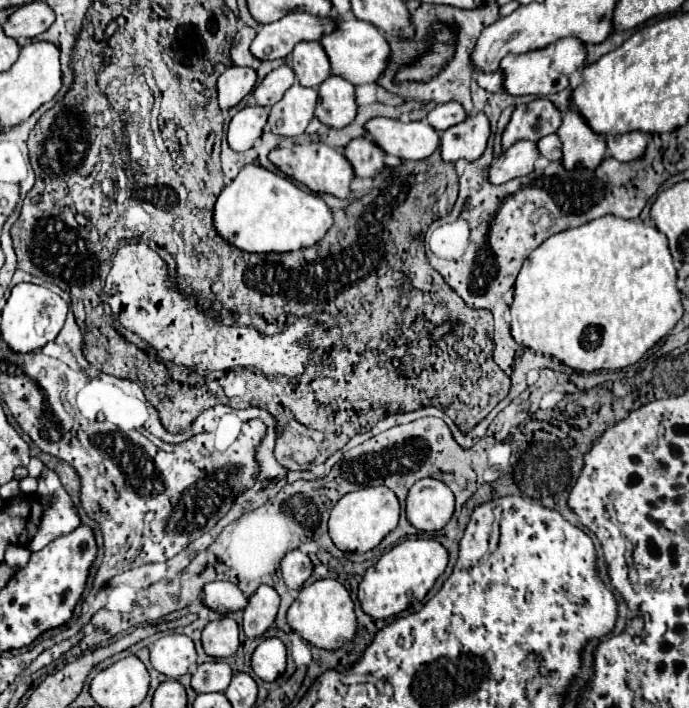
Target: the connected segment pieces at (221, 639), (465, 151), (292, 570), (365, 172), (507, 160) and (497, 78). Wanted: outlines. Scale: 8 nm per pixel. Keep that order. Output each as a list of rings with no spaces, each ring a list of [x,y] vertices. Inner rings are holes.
[[[224,615],[222,619],[210,621],[202,631],[202,647],[206,655],[224,659],[236,653],[240,641],[238,641],[238,625],[232,617]]]
[[[476,113],[466,121],[446,129],[440,137],[442,159],[448,163],[456,163],[458,159],[476,161],[484,153],[490,139],[490,123],[486,115]]]
[[[292,549],[292,551],[288,551],[282,557],[280,571],[282,571],[282,577],[284,577],[286,587],[292,589],[292,591],[296,591],[310,577],[312,563],[310,563],[308,555],[304,555],[300,549]]]
[[[362,137],[362,139],[352,139],[346,145],[344,157],[352,163],[356,177],[374,177],[382,169],[386,169],[384,159],[386,151],[380,149],[372,139]]]
[[[518,141],[510,149],[506,149],[490,167],[490,183],[502,185],[510,179],[524,177],[534,169],[536,159],[540,157],[536,141]]]
[[[478,69],[474,73],[474,79],[486,91],[498,91],[498,93],[502,91],[502,75],[500,73],[486,73],[486,71]]]

